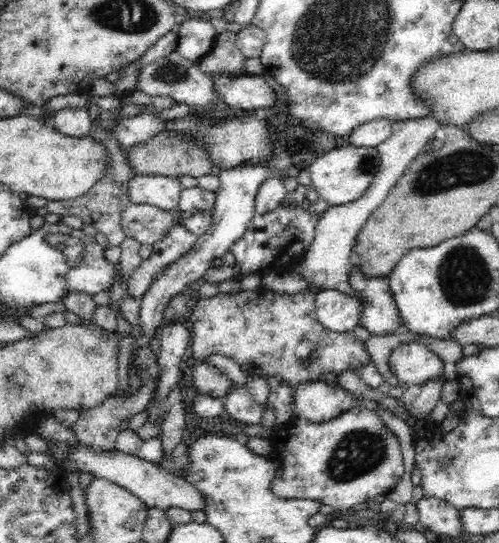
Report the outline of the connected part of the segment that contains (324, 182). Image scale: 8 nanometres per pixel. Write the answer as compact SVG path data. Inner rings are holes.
M348 145L317 156L307 170L319 198L328 202L330 206L341 206L357 200L369 188L378 173L381 161L381 155L375 147Z

